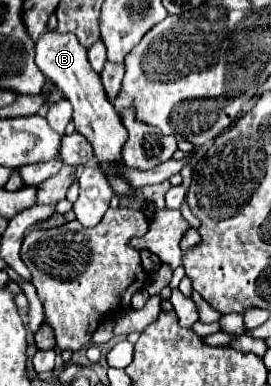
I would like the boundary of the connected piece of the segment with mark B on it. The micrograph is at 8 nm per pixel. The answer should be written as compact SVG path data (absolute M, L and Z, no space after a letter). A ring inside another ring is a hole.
M48 29L46 33L40 35L38 43L36 43L36 65L40 67L40 71L58 85L58 89L66 95L68 101L60 101L58 105L48 107L46 111L46 119L52 125L52 129L60 135L64 135L64 129L68 125L68 121L74 117L76 123L76 131L82 133L90 145L94 147L94 155L108 179L108 183L112 185L114 193L118 195L126 195L132 193L132 187L122 179L112 175L110 167L122 157L122 145L128 137L126 127L122 125L120 115L116 113L114 105L110 103L110 99L104 93L100 75L88 65L88 57L86 57L86 49L76 41L74 33L56 33L56 29ZM72 107L74 107L74 115L72 115Z

